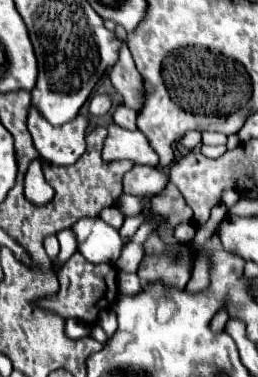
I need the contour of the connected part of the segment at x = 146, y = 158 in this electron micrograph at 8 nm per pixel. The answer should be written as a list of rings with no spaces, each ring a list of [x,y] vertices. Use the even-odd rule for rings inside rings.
[[[112,123],[108,127],[108,137],[104,141],[102,157],[106,161],[118,161],[118,159],[132,159],[136,165],[158,165],[158,155],[150,147],[150,141],[142,137],[142,131],[126,131]]]

